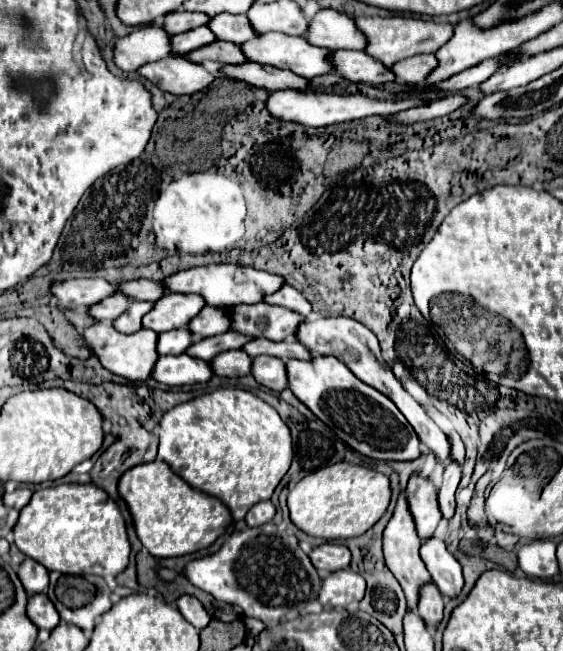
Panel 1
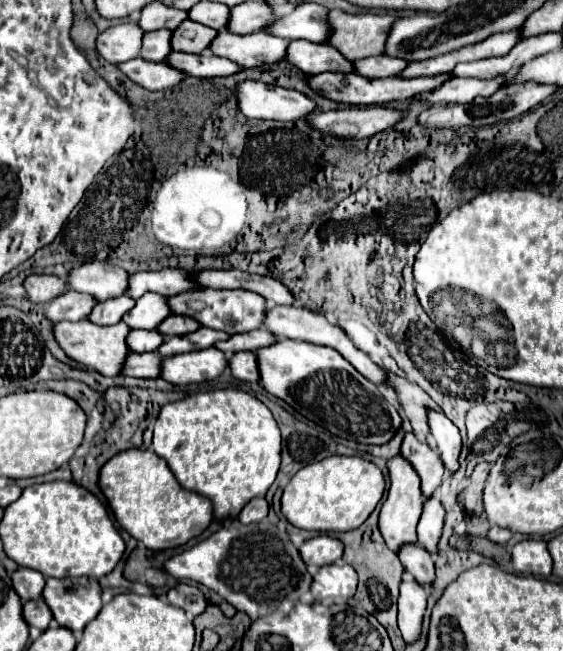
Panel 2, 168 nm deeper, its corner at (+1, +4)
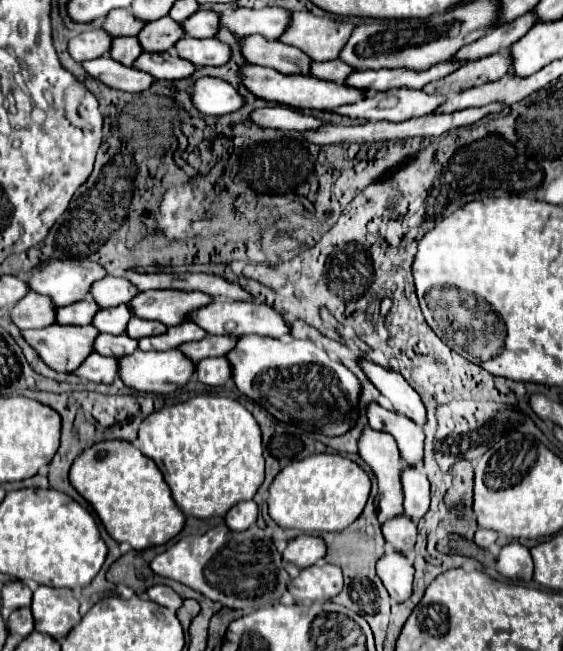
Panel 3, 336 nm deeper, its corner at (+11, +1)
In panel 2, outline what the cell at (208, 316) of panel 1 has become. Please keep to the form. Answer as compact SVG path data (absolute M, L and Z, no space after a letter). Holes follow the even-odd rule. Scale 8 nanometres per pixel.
M171 315L159 325L159 331L165 337L171 337L171 335L187 335L191 331L197 331L199 327L201 325L195 319L187 317L187 315Z

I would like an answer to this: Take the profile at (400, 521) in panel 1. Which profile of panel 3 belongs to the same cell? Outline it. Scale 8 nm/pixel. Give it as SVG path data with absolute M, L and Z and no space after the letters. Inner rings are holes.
M365 426L357 444L359 456L371 466L379 484L379 494L375 502L379 522L383 524L387 518L403 512L403 488L399 480L401 456L397 450L397 442L391 434Z

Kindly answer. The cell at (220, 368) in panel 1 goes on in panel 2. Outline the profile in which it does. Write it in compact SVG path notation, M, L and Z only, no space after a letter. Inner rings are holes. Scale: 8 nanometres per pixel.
M217 347L163 359L161 377L175 386L217 379L227 369L227 357Z

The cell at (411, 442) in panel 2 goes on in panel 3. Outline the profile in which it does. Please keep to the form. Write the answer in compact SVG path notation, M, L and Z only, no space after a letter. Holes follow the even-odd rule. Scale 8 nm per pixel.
M371 402L367 406L365 414L369 418L369 424L375 430L385 430L395 438L405 464L415 466L421 462L421 458L423 458L423 430L421 430L421 426L417 426L413 420L405 418L403 414L385 410L377 402Z

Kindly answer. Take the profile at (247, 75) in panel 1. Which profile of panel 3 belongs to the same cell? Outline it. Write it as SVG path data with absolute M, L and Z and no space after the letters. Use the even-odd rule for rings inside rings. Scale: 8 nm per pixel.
M143 52L137 62L133 62L133 68L143 70L151 74L153 78L161 80L179 80L187 78L193 74L195 66L183 58L179 58L175 52L165 52L165 54L153 54L153 52Z

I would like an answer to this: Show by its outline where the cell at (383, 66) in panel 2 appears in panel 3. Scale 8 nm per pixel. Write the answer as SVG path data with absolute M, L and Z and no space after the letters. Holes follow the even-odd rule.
M333 60L333 62L313 62L309 74L321 80L329 80L329 82L345 82L345 78L353 72L351 66L347 66L341 60Z

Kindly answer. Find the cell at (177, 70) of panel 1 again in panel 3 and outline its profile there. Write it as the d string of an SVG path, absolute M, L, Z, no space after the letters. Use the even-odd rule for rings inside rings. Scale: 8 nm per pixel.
M101 56L89 62L81 62L83 70L93 76L95 80L103 82L109 88L121 90L121 92L143 92L151 86L153 78L137 68L123 66L121 62L115 62L109 56Z

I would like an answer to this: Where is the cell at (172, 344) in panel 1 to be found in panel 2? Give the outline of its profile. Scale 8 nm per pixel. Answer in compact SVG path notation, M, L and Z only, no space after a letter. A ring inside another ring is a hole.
M131 331L127 337L127 345L135 353L145 351L157 351L163 345L165 337L159 335L159 331Z

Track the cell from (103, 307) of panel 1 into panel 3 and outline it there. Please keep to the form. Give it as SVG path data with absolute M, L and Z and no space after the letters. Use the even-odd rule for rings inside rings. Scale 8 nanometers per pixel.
M27 292L25 298L21 298L17 306L13 306L11 320L19 330L45 328L55 322L55 306L49 298L35 292Z

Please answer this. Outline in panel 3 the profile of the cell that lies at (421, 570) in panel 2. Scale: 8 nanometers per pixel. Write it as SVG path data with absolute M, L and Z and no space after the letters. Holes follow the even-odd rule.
M401 514L401 518L389 518L389 522L385 522L383 536L393 550L409 554L415 546L417 526L407 514Z

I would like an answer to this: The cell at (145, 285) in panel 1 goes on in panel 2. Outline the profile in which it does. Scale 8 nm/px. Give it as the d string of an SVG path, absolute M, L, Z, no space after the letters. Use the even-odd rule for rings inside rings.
M91 261L73 269L67 283L73 291L89 293L95 295L97 301L105 301L127 293L127 275L129 273L117 265Z

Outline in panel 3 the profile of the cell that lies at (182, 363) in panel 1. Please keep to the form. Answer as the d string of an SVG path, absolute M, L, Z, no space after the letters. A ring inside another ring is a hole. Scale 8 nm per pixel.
M93 352L71 374L85 378L85 380L91 380L91 382L97 382L97 384L111 384L117 378L117 360Z

